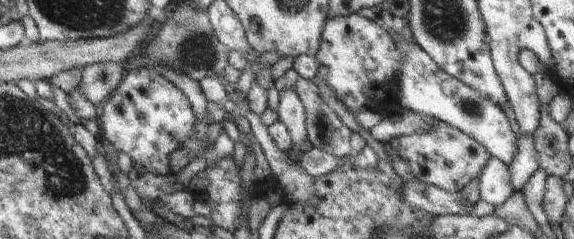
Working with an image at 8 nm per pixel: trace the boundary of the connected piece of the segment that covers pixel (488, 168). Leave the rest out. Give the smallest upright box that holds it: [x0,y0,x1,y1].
[479,156,513,207]

